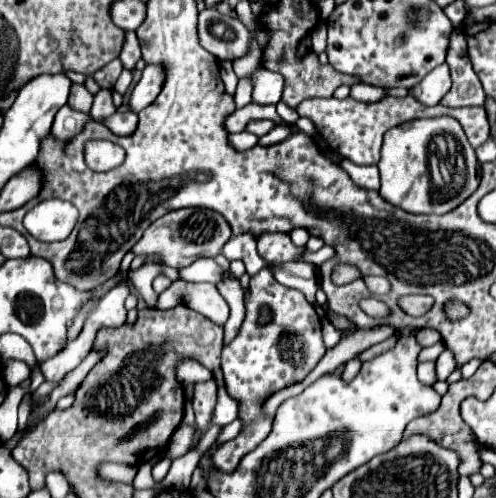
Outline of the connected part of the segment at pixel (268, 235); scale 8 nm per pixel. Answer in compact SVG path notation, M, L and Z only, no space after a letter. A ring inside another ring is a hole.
M264 232L258 236L258 254L266 260L266 268L262 268L250 280L250 296L246 298L246 318L238 332L238 336L224 346L222 350L222 372L226 390L232 398L240 402L240 418L246 422L246 428L230 442L224 442L216 452L212 462L218 468L232 470L240 458L256 448L270 432L272 418L262 414L262 404L274 392L284 388L284 384L300 382L324 356L326 348L322 342L320 318L316 316L314 308L308 304L306 296L300 290L286 288L276 282L272 268L290 260L300 260L306 252L306 246L296 246L288 234L284 232ZM268 308L272 320L260 324L260 312Z

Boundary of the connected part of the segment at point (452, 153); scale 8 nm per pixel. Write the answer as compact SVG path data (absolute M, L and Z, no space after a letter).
M452 116L390 128L384 134L378 168L382 178L380 196L410 214L448 214L470 198L480 184L476 152L470 148L460 122Z

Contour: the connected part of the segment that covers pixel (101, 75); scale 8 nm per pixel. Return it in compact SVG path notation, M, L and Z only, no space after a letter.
M112 60L110 64L106 64L104 68L100 68L96 74L94 74L94 80L100 84L100 88L108 88L112 90L116 80L120 76L120 60Z

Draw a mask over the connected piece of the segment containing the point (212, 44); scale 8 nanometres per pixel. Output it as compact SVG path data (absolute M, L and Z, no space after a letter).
M204 8L198 14L198 40L200 46L216 58L234 60L236 56L244 56L250 32L240 20L222 16L216 8Z

